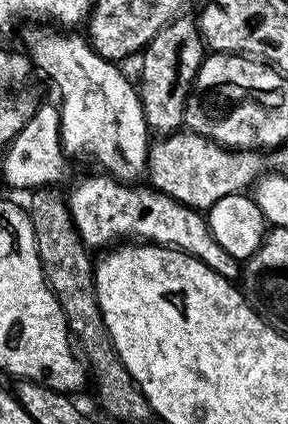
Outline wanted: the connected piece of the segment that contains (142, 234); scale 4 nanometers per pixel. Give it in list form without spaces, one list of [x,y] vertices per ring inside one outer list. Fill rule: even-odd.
[[[108,173],[97,174],[101,175],[89,175],[67,191],[73,224],[86,247],[109,249],[122,241],[156,243],[159,247],[186,251],[224,279],[236,280],[240,276],[242,264],[219,245],[209,228],[208,218],[198,208],[183,205],[152,185],[137,187],[141,185],[115,179]]]

